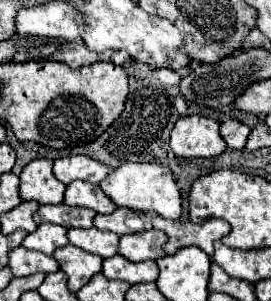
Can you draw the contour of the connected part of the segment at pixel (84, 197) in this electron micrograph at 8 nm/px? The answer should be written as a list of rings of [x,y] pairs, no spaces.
[[[73,181],[65,191],[65,205],[89,207],[97,213],[113,213],[117,205],[101,191],[99,185],[87,181]]]

